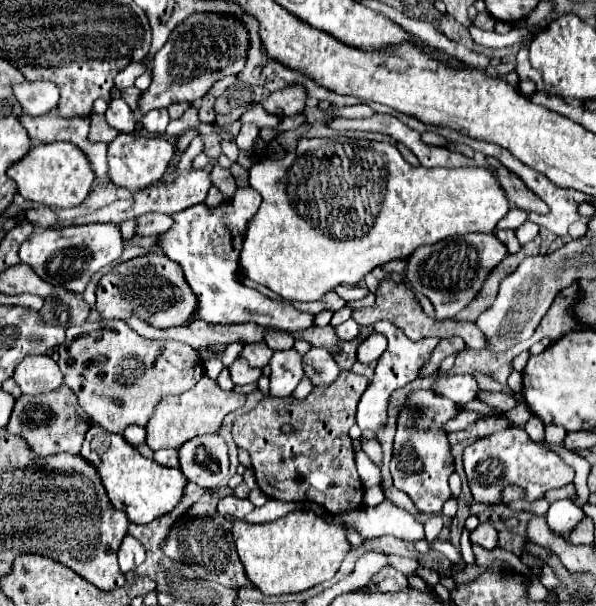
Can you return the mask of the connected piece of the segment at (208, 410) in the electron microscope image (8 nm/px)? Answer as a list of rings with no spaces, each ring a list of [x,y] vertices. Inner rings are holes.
[[[203,376],[197,382],[197,386],[187,390],[187,394],[165,396],[161,400],[161,404],[157,406],[149,424],[145,426],[145,430],[147,430],[145,444],[151,450],[161,450],[161,448],[175,448],[177,450],[181,444],[185,444],[187,440],[191,440],[195,436],[217,432],[221,428],[223,418],[229,412],[241,408],[243,404],[245,404],[245,396],[235,394],[235,392],[223,392],[213,378]]]

